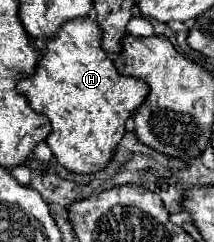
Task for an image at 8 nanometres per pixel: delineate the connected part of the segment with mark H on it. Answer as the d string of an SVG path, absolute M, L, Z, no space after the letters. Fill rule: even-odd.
M77 17L63 23L57 35L45 41L47 49L39 57L33 75L21 77L19 79L21 83L17 83L17 91L29 99L31 107L49 117L51 133L47 137L47 145L53 151L55 159L65 169L75 173L95 173L107 165L115 145L125 133L125 119L131 117L131 111L135 111L143 103L149 91L149 87L143 81L121 75L101 49L99 41L101 41L101 29L89 17Z

